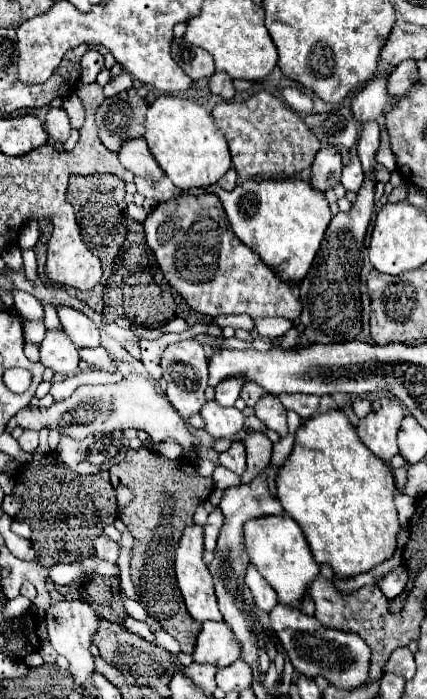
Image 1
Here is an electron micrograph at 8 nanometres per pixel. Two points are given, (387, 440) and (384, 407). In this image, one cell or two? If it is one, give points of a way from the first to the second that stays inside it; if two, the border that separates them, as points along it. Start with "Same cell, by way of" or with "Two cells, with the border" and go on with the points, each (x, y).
Same cell, by way of (391, 425)

